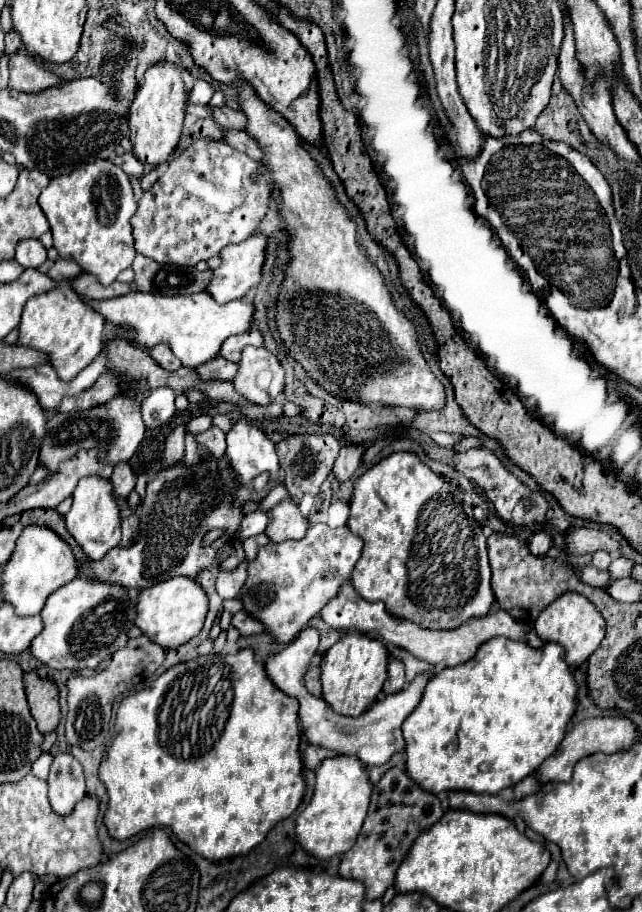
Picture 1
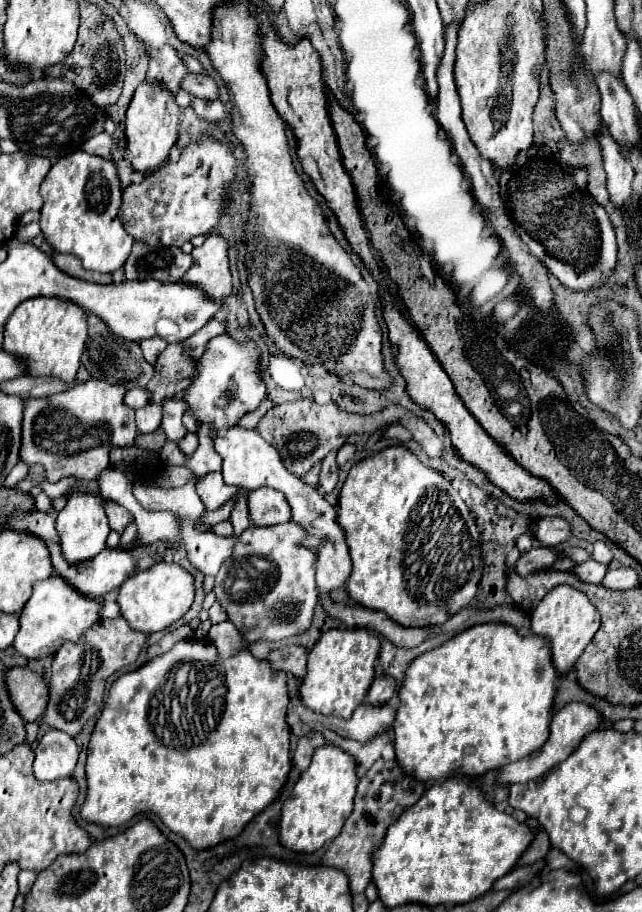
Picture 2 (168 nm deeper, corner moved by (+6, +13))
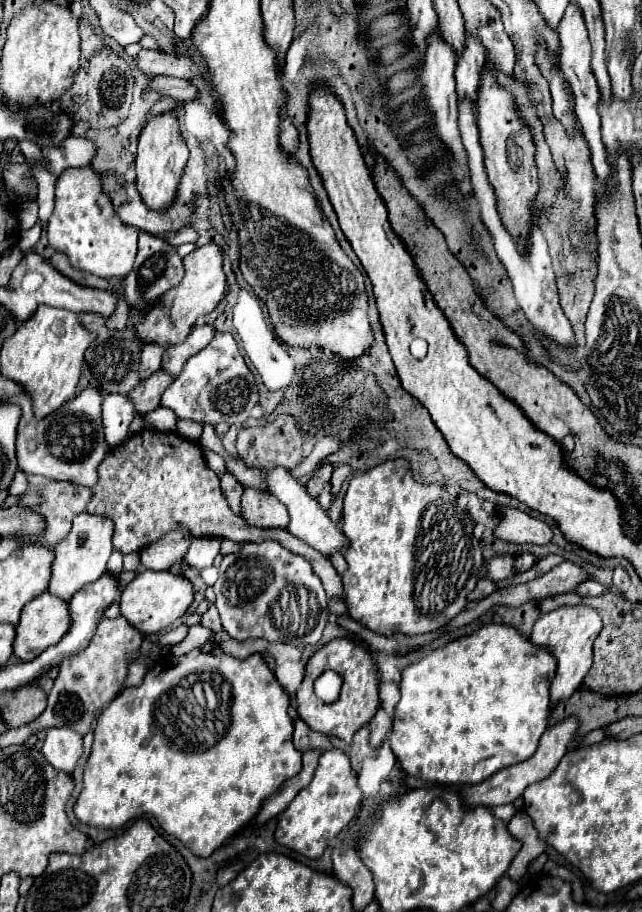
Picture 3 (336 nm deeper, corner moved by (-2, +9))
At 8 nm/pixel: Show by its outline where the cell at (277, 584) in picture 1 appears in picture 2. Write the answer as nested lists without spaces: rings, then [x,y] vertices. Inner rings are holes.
[[[288,521],[272,527],[250,525],[240,537],[234,537],[234,551],[216,575],[214,593],[228,621],[234,623],[248,643],[260,637],[282,641],[308,631],[318,601],[318,589],[314,581],[316,551],[298,545],[304,535],[300,525]]]

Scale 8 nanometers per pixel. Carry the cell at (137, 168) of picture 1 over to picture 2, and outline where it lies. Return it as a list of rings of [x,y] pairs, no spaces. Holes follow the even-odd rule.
[[[98,133],[96,137],[90,137],[82,147],[82,151],[92,153],[92,155],[102,155],[102,157],[110,157],[110,149],[112,149],[112,137],[108,133]]]

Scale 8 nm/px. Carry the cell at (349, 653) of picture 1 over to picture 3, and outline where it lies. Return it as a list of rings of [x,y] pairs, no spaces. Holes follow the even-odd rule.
[[[334,639],[334,641],[326,643],[322,649],[318,649],[306,663],[304,681],[296,693],[298,717],[314,731],[320,731],[324,735],[334,735],[334,737],[350,743],[352,735],[362,725],[370,723],[370,719],[374,717],[374,713],[380,705],[378,683],[380,683],[380,673],[378,673],[372,653],[368,649],[364,649],[360,643],[354,643],[350,639]],[[328,669],[336,671],[342,677],[342,691],[334,703],[322,703],[314,695],[314,681]]]

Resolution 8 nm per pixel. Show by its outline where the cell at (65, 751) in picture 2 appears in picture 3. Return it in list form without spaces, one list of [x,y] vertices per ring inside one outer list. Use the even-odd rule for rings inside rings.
[[[48,729],[42,755],[56,769],[72,775],[78,759],[82,757],[82,737],[72,729]]]

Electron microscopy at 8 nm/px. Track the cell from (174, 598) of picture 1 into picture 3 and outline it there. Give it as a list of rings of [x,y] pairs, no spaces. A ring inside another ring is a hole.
[[[142,571],[120,593],[120,611],[122,617],[126,617],[132,623],[132,627],[136,627],[144,635],[152,635],[174,625],[186,613],[192,601],[194,601],[194,589],[186,577],[174,575],[170,571],[168,573]]]

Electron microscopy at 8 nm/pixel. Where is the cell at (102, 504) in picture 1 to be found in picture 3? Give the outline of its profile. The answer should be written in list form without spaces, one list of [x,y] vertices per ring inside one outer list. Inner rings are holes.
[[[80,513],[74,517],[70,533],[54,545],[54,565],[52,565],[52,579],[48,585],[48,591],[52,595],[58,595],[60,599],[68,601],[78,589],[84,585],[96,581],[102,573],[106,573],[106,563],[112,553],[112,535],[114,535],[114,525],[108,517],[104,515],[92,515],[92,513]]]

